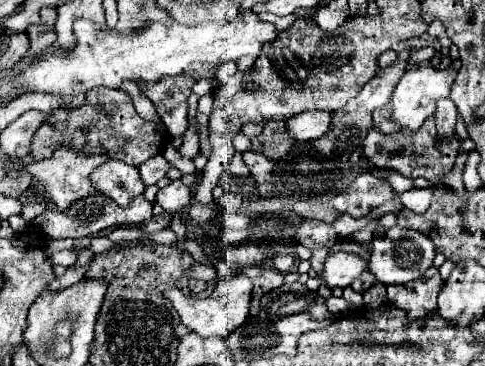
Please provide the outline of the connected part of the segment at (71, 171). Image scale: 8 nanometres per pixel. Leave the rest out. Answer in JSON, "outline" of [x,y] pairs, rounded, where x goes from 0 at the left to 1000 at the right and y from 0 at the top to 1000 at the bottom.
{"outline":[[[120,407],[103,434],[87,434],[87,440],[58,451],[54,467],[78,500],[82,533],[91,533],[99,549],[111,549],[115,571],[132,577],[140,571],[140,560],[157,555],[161,544],[202,527],[186,500],[186,473],[219,440],[227,440],[227,429],[214,418],[214,407],[198,407],[198,418],[186,418],[186,423],[173,423],[157,407]]]}

